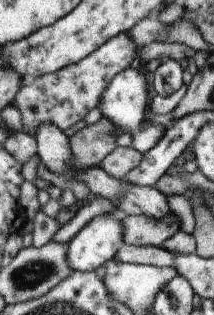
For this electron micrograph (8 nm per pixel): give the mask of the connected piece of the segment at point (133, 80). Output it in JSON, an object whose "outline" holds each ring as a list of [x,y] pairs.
{"outline":[[[131,65],[111,79],[103,97],[99,101],[101,117],[115,123],[115,129],[123,129],[123,133],[135,133],[141,129],[143,113],[147,111],[147,83],[151,75],[139,69],[139,65]]]}

